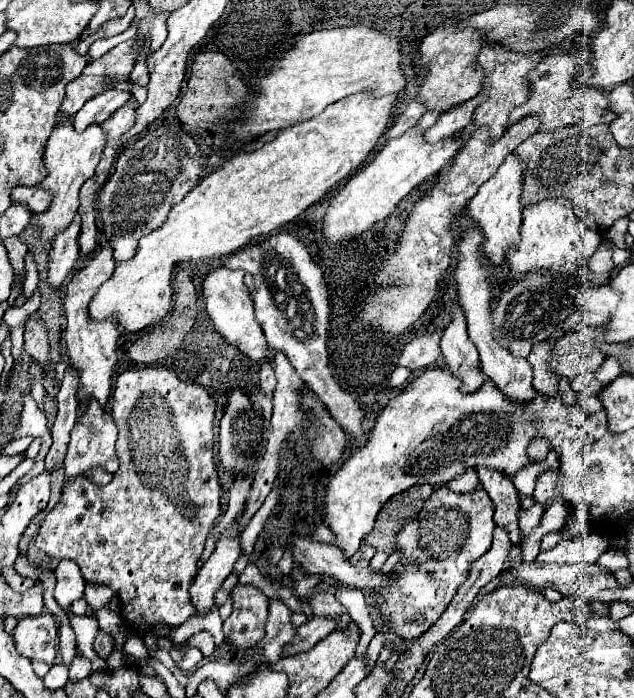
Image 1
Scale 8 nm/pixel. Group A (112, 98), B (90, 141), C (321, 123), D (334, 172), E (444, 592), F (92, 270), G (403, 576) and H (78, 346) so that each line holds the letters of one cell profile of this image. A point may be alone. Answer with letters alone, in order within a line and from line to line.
A
B
C D
E G
F H

